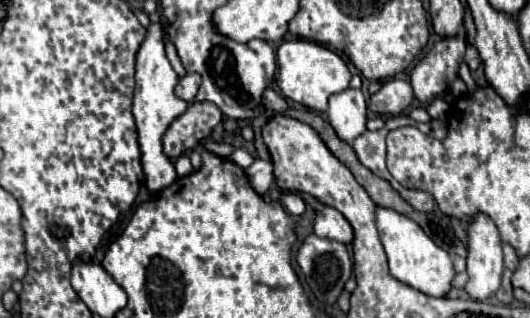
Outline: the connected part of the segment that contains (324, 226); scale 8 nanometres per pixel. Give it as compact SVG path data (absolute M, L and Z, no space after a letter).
M324 207L320 213L316 213L314 233L318 237L330 237L330 239L336 239L336 241L342 241L342 243L350 243L352 241L350 223L334 207Z

